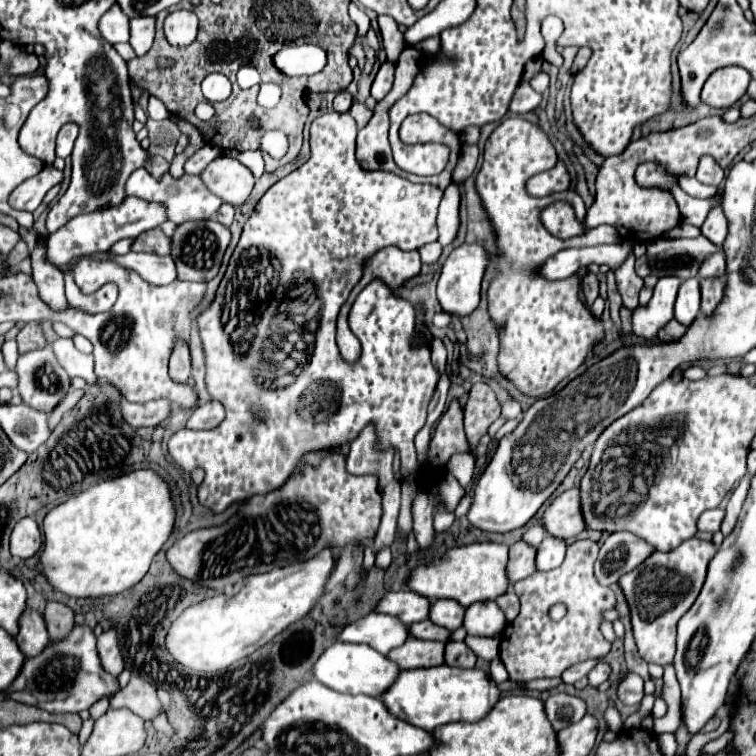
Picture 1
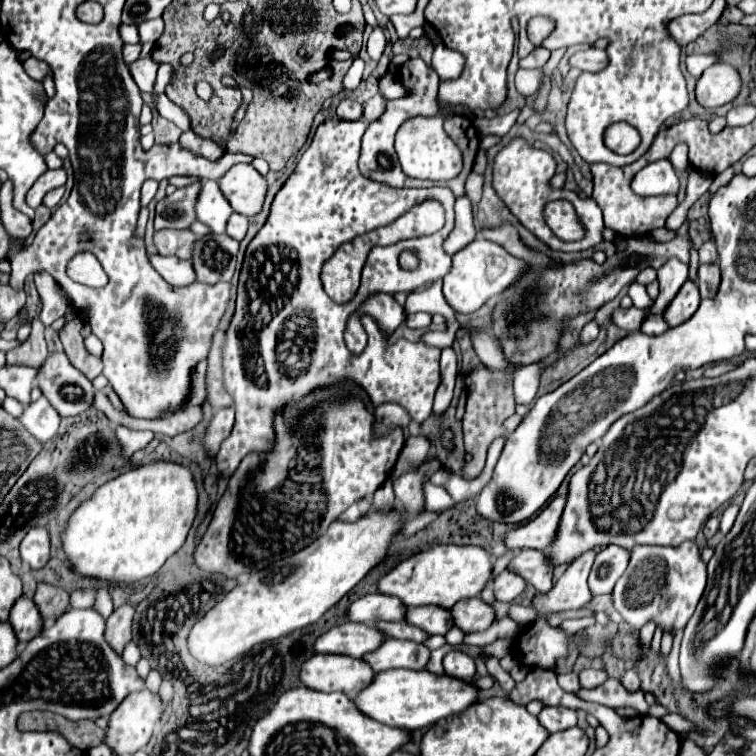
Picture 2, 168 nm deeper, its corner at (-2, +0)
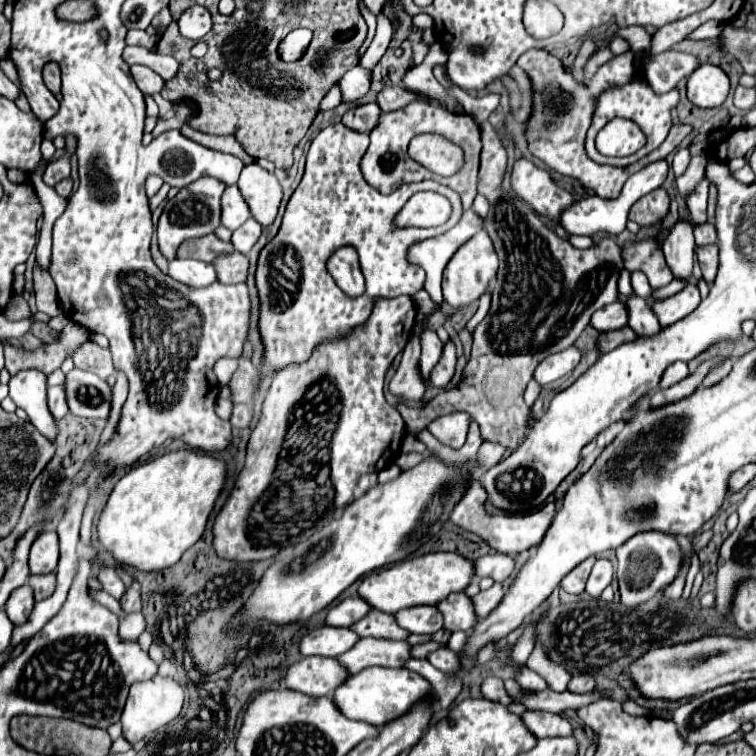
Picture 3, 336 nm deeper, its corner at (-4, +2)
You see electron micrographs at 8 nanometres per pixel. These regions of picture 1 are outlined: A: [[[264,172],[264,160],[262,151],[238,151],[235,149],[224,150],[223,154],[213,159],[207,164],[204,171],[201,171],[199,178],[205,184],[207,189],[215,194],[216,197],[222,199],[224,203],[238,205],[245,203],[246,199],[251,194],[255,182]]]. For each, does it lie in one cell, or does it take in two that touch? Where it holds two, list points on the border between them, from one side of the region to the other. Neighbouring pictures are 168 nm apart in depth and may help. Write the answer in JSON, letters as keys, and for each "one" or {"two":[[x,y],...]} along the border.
{"A":{"two":[[223,153],[234,156],[250,172],[255,180]]}}

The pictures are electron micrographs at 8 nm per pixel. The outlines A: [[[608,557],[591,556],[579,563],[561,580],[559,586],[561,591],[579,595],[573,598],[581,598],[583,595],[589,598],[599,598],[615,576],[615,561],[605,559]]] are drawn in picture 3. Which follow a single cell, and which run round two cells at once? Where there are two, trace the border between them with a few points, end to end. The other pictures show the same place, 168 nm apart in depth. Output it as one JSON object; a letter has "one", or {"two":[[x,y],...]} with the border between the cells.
{"A":{"two":[[597,557],[592,564],[585,583],[585,594]]}}

